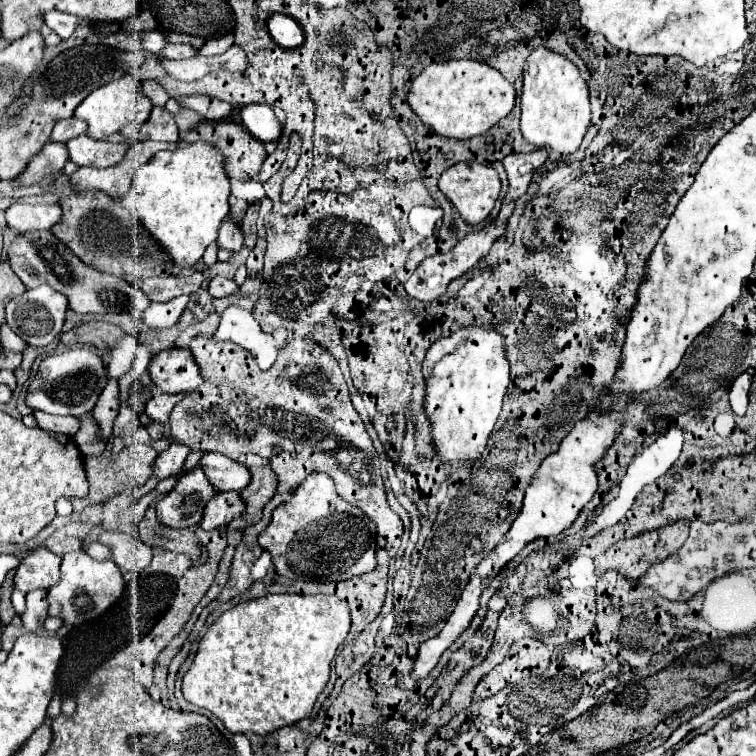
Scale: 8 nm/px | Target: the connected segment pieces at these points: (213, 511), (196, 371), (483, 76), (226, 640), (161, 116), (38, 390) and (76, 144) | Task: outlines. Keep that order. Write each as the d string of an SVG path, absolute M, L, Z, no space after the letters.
M218 493L204 509L204 517L200 527L202 529L218 529L222 525L228 525L230 521L234 521L236 517L240 517L246 509L244 499L240 497L240 493Z
M188 347L160 351L148 367L156 387L166 393L192 393L202 383L200 367Z
M460 59L428 65L412 83L408 103L416 115L436 133L444 137L470 139L486 133L502 117L506 117L516 101L516 89L490 65Z
M264 595L260 599L254 599L254 601L246 601L246 603L240 603L236 605L234 609L226 611L210 629L208 633L204 635L204 639L200 641L200 647L198 647L198 653L194 657L194 663L192 667L188 669L188 673L184 675L182 679L182 695L186 701L190 701L192 705L196 707L202 707L202 709L208 709L210 713L214 713L232 733L254 733L254 735L268 735L284 725L292 725L300 719L306 719L310 713L312 713L312 707L318 699L318 695L324 691L326 683L328 683L328 677L330 677L330 661L334 659L336 655L336 649L344 643L346 635L350 631L350 611L348 611L348 605L346 601L340 601L338 597L334 595Z
M154 107L144 127L138 127L138 129L126 127L122 129L122 133L134 137L134 141L142 141L142 139L158 139L158 141L168 141L168 143L178 141L178 127L176 127L174 115L166 111L166 107Z
M74 347L60 355L50 355L40 363L40 371L32 381L32 385L28 387L26 403L32 409L40 409L52 415L80 417L94 409L106 381L108 377L102 359L84 347Z
M86 133L80 137L74 137L66 143L70 151L70 159L76 165L88 165L88 167L112 167L120 159L124 159L130 145L126 143L110 143L110 141L96 141L88 137Z

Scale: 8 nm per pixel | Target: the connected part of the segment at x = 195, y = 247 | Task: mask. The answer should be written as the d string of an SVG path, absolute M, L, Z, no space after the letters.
M194 141L174 151L158 151L148 163L140 165L122 205L146 225L178 267L190 269L202 259L204 249L216 241L220 223L230 213L228 197L230 181L222 151L208 141Z

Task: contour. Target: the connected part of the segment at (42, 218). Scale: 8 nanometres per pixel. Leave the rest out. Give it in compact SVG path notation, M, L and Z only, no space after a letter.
M14 203L6 209L6 223L10 229L18 233L26 231L42 231L52 229L62 217L62 209L58 203L54 205L28 205L28 203Z

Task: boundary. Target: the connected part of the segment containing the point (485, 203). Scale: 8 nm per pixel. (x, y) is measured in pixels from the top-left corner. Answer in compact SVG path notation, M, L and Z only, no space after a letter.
M456 163L450 169L446 169L440 177L440 191L450 199L450 203L458 209L462 219L470 225L476 225L488 217L488 213L494 209L494 203L500 193L500 179L498 173L484 163Z

